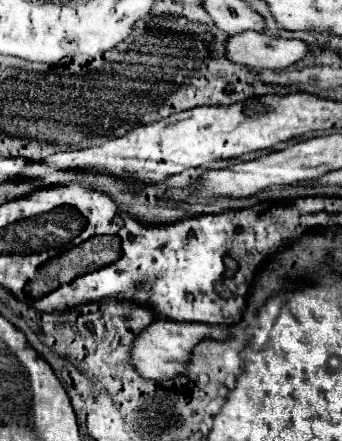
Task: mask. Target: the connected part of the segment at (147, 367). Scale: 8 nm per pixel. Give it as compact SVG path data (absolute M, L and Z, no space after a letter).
M156 321L140 331L130 347L130 365L138 371L140 377L152 381L176 379L188 371L194 347L204 341L220 341L226 343L230 339L230 331L222 325L204 325L204 323L176 323L176 321Z

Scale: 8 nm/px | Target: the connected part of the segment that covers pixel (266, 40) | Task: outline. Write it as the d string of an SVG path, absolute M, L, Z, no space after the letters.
M244 31L226 41L226 59L232 63L282 71L308 55L308 45L298 39L280 39L268 33Z

